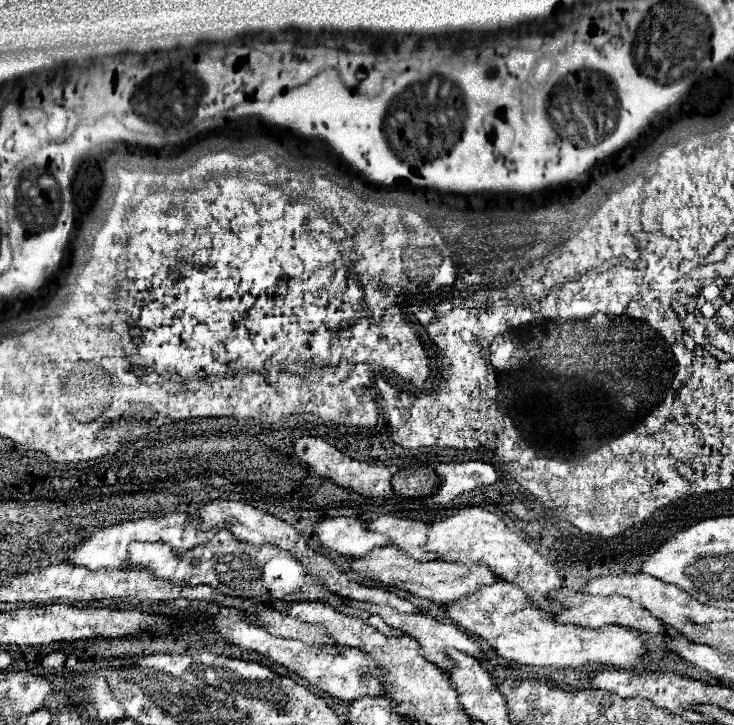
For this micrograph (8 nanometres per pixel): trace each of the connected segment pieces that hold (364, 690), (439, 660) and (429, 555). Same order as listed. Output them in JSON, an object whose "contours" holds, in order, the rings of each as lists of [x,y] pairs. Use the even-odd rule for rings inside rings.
{"contours":[[[[227,608],[225,618],[219,618],[217,630],[221,630],[227,640],[239,644],[245,650],[259,652],[259,654],[267,656],[271,662],[283,664],[285,668],[303,676],[315,688],[319,688],[319,690],[323,690],[323,692],[327,692],[327,694],[331,694],[339,700],[353,702],[353,700],[359,700],[367,694],[369,696],[385,696],[387,694],[385,670],[379,670],[375,660],[359,648],[335,648],[335,646],[319,648],[319,646],[313,646],[313,644],[303,644],[301,640],[273,636],[273,634],[269,634],[267,628],[263,628],[257,622],[255,616],[241,612],[241,610],[231,610],[231,608]],[[359,668],[369,668],[369,672],[359,674]]],[[[385,608],[381,610],[381,618],[393,626],[393,628],[401,628],[403,632],[407,632],[411,638],[415,638],[419,644],[421,644],[421,656],[429,656],[429,660],[435,660],[435,664],[439,668],[447,668],[451,670],[453,668],[453,660],[445,656],[445,650],[461,650],[461,652],[467,652],[469,656],[477,658],[479,662],[487,662],[487,656],[485,656],[485,650],[479,646],[479,642],[475,638],[471,638],[467,632],[463,632],[459,626],[455,624],[445,624],[445,622],[439,622],[427,614],[399,614],[395,612],[393,608]]],[[[381,516],[377,520],[371,520],[369,528],[385,534],[391,540],[391,544],[409,552],[409,556],[413,556],[415,560],[435,560],[439,556],[437,552],[425,550],[425,540],[429,530],[429,522],[425,520]]]]}

